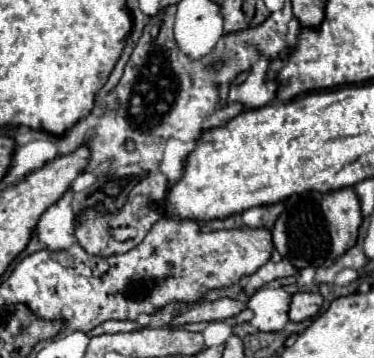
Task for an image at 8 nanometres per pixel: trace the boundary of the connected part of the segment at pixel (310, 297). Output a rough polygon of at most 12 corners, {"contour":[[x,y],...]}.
{"contour":[[293,293],[289,319],[315,317],[323,305],[321,293]]}

